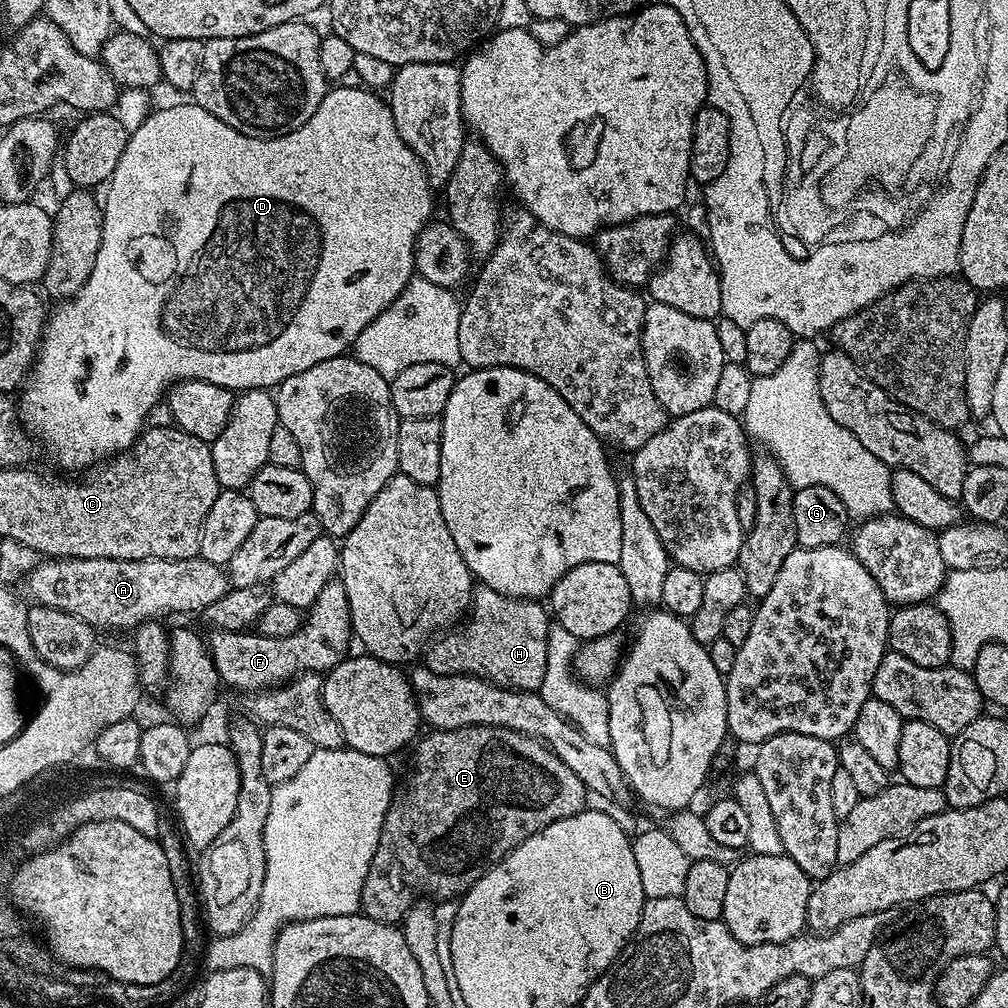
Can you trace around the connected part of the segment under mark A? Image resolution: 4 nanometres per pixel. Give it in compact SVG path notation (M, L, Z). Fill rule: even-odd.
M200 555L185 560L111 560L110 558L44 558L36 567L23 577L23 595L32 604L50 606L54 610L62 610L66 614L74 614L82 618L92 628L129 628L135 630L141 624L157 619L159 612L196 612L203 614L206 606L218 602L228 593L230 581L227 571L221 565L203 560Z

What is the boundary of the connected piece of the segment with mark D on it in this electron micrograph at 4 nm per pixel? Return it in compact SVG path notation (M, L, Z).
M344 86L333 87L326 93L318 106L318 110L314 110L314 114L310 114L310 118L306 118L306 122L302 122L302 126L298 126L298 130L294 130L285 136L272 136L268 140L264 140L260 136L247 136L238 130L234 130L234 126L226 126L226 122L222 122L222 118L214 118L214 114L210 114L210 110L202 110L202 106L198 106L194 102L172 104L169 108L157 107L148 113L148 117L144 119L142 126L138 126L138 130L130 133L126 150L114 170L112 179L107 181L106 189L108 188L108 193L102 196L104 225L102 226L102 246L98 250L98 262L94 262L94 270L90 270L90 278L86 278L82 290L78 290L76 296L72 299L57 303L53 312L51 309L44 326L44 336L40 340L40 350L36 354L30 375L22 385L22 391L19 393L21 396L18 396L20 423L29 433L35 434L37 437L40 435L45 440L44 448L56 459L58 467L69 468L72 471L69 473L76 474L79 473L76 472L79 468L92 470L101 462L107 461L117 454L127 452L136 443L141 432L145 431L146 423L144 424L144 419L151 414L152 407L159 400L161 403L165 399L168 389L181 380L205 380L206 382L214 382L214 386L222 386L229 390L247 390L250 388L272 390L286 378L290 378L294 374L302 374L306 370L310 370L310 366L318 366L318 362L326 362L335 356L345 355L355 345L358 334L362 334L362 330L366 330L366 326L370 322L374 322L374 318L378 318L378 314L382 314L382 310L386 310L386 306L390 306L390 302L394 302L394 298L398 298L398 294L402 294L402 290L414 276L416 266L414 250L416 249L418 234L434 216L434 213L432 213L434 186L429 182L418 154L414 154L414 150L410 150L410 146L406 146L406 142L402 142L402 134L398 134L398 130L394 126L392 110L387 103L381 97L379 100L376 97L379 95L375 91L363 86L355 86L356 88L340 87Z

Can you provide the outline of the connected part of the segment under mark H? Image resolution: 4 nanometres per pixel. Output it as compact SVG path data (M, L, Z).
M477 583L464 629L433 639L423 653L423 666L438 675L476 676L498 687L539 693L542 678L546 678L550 623L549 609L542 605L540 600L519 600Z

